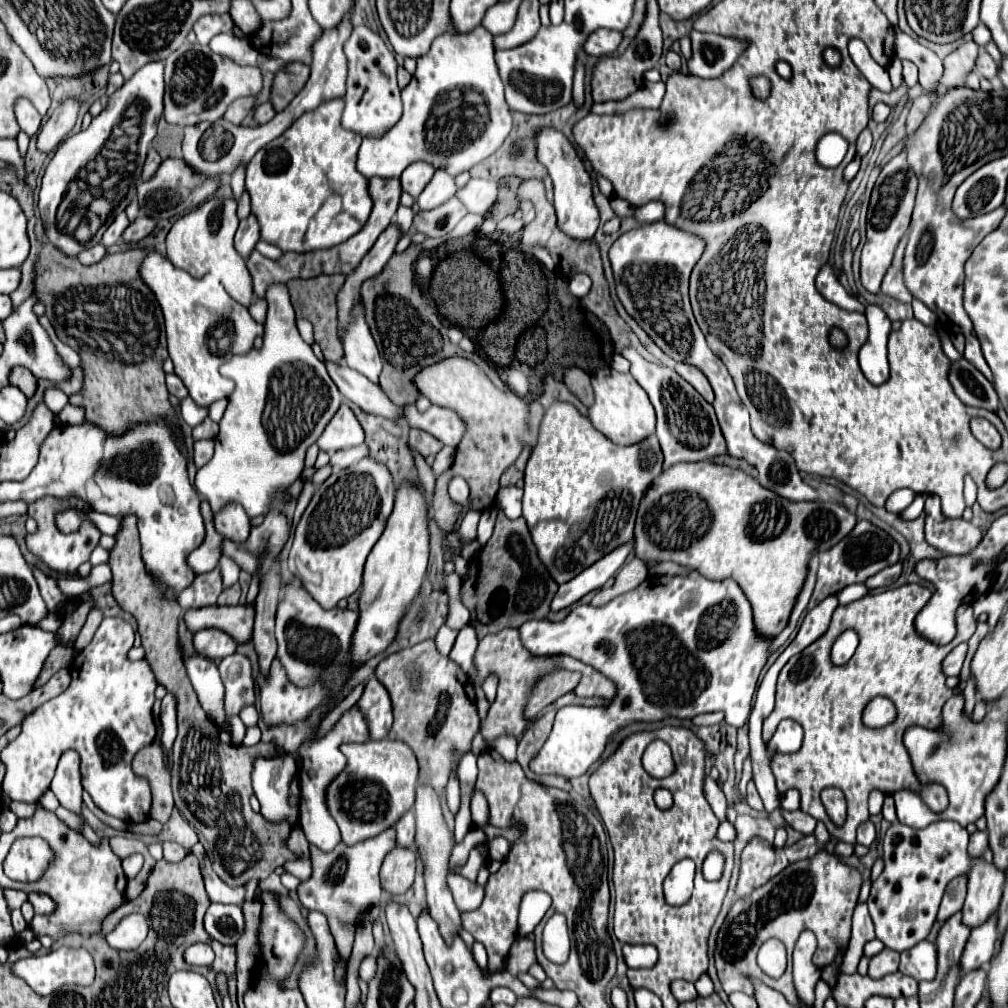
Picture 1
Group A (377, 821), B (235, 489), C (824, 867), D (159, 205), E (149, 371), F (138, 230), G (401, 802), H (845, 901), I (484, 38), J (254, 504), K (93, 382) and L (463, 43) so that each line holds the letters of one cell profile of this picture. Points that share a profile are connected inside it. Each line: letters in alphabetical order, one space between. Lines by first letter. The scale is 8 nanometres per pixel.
A G
B J
C H
D
E K
F
I L

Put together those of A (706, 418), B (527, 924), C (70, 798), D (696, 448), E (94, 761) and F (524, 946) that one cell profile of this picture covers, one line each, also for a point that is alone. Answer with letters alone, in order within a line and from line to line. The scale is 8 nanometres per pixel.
A D
B
C
E
F

